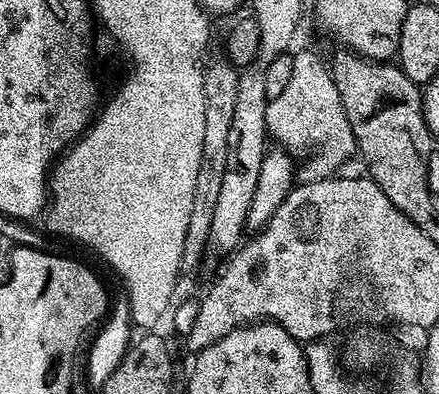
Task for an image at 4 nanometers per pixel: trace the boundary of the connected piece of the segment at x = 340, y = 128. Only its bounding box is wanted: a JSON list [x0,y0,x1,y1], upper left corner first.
[264,50,356,183]

